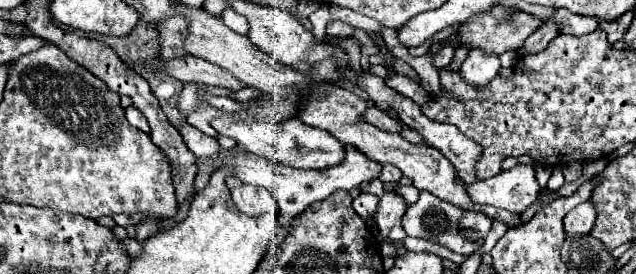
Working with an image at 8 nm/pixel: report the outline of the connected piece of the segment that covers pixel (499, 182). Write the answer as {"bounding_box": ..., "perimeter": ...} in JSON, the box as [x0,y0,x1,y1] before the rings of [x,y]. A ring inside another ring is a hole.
{"bounding_box":[467,164,541,214],"perimeter":[[[517,164],[493,178],[473,182],[467,190],[475,204],[491,204],[521,214],[539,196],[541,186],[537,182],[535,166]]]}

